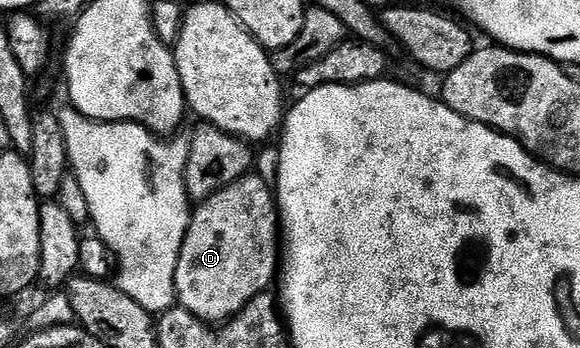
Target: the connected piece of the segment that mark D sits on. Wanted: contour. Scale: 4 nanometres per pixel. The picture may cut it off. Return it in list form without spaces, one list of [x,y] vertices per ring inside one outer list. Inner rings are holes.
[[[248,174],[237,178],[237,182],[229,182],[229,186],[225,186],[221,190],[217,190],[217,194],[213,194],[209,198],[198,201],[194,205],[191,213],[191,221],[185,230],[185,238],[181,242],[181,250],[177,258],[177,270],[175,271],[175,298],[180,308],[187,308],[189,314],[193,314],[198,320],[206,320],[208,322],[226,322],[231,317],[236,316],[239,311],[247,305],[259,292],[268,291],[276,283],[277,267],[281,262],[281,225],[279,223],[279,211],[277,209],[277,201],[272,185],[268,181],[254,174]]]

